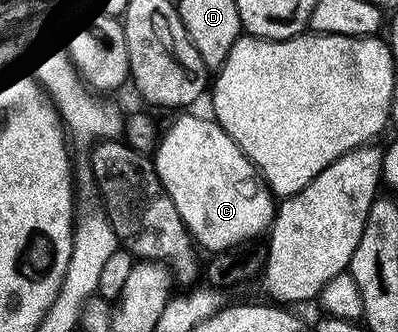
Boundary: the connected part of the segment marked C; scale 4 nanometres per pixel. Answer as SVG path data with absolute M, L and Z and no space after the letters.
M194 112L179 113L179 118L167 130L165 128L161 131L152 155L154 167L195 243L203 251L230 252L238 248L234 246L241 242L246 242L257 234L265 235L269 231L276 213L276 198L258 173L257 166L248 160L248 156L234 143L232 136L224 132L222 126L209 117L197 118L190 113Z

